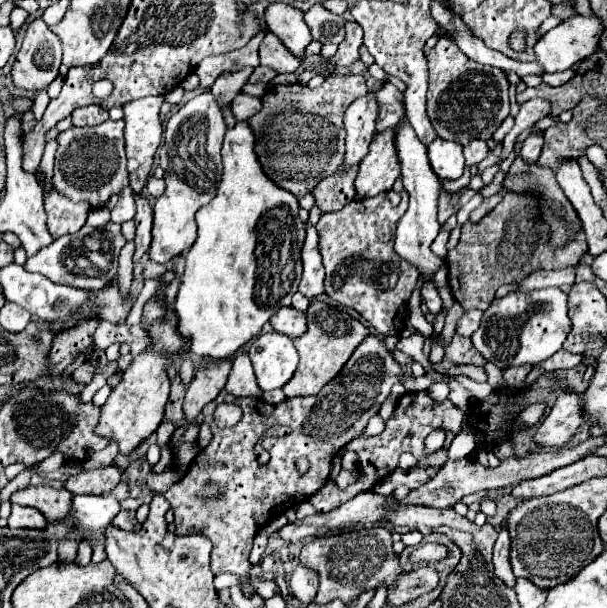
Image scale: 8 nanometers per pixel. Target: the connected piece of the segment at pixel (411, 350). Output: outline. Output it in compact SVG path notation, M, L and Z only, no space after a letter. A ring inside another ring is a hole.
M415 331L410 337L399 339L398 350L418 361L423 366L426 374L433 378L435 382L448 383L450 381L449 376L437 373L432 369L432 363L429 361L428 357L424 355L422 350L424 341L425 338L418 331Z

